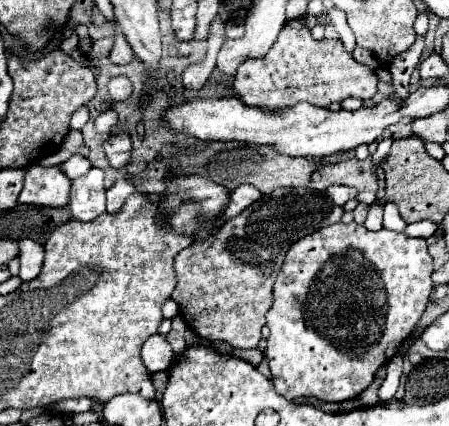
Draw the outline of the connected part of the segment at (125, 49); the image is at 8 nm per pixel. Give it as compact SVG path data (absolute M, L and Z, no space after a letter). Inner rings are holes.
M116 32L114 36L114 46L108 54L110 62L114 64L128 64L130 58L132 58L132 50L130 50L130 44L126 42L126 36L122 32Z

